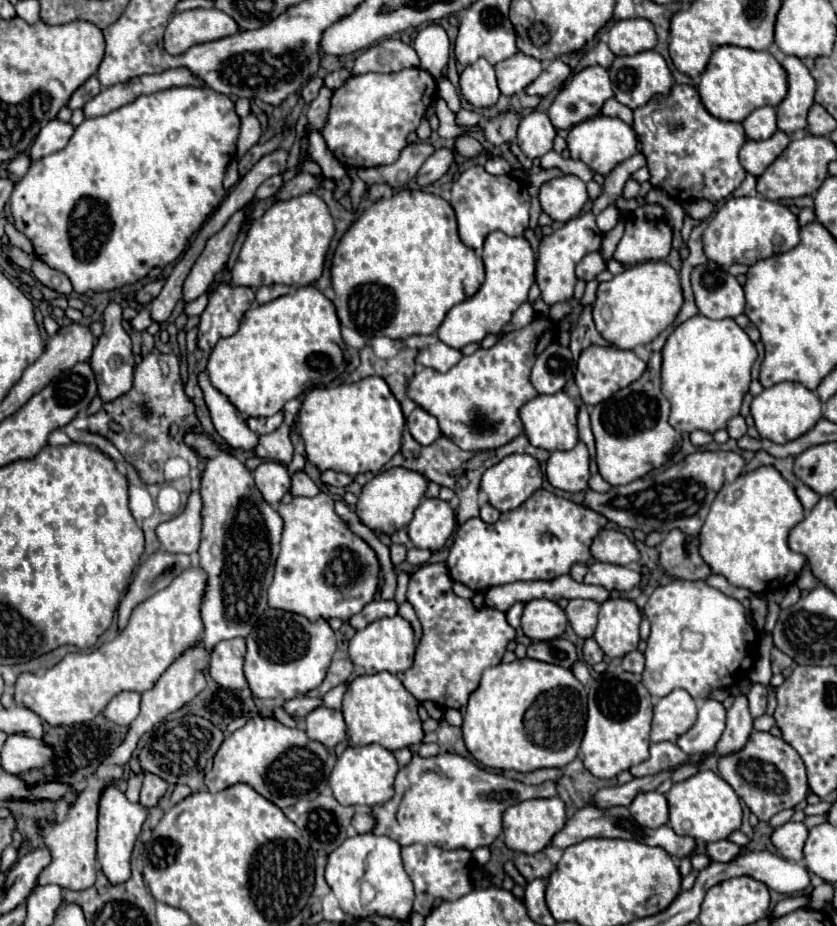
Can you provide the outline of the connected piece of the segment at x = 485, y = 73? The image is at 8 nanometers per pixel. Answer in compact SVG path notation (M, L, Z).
M484 58L466 66L464 72L460 74L460 90L462 90L462 96L474 108L494 106L500 96L500 90L496 86L494 66L488 64L488 60Z

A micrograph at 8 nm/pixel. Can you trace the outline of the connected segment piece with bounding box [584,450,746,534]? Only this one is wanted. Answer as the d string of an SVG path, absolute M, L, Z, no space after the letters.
M694 452L668 470L638 478L626 486L614 486L608 492L594 492L588 488L584 494L584 506L606 516L622 528L642 530L644 534L668 534L674 528L682 530L684 534L698 534L714 496L724 482L732 482L740 476L744 464L744 458L736 452Z

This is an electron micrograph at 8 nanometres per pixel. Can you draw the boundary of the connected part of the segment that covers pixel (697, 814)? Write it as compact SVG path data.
M700 770L684 782L678 782L666 794L670 806L670 826L676 834L690 836L694 840L716 842L728 838L742 824L742 806L734 788L712 770Z

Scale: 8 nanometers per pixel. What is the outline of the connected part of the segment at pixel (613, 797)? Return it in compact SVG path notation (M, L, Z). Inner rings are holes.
M660 772L660 774L654 774L654 776L644 776L644 778L632 778L624 786L598 790L596 796L592 798L592 802L598 804L600 808L606 808L606 806L630 806L632 800L638 794L656 790L658 784L662 784L666 778L668 778L668 772Z

